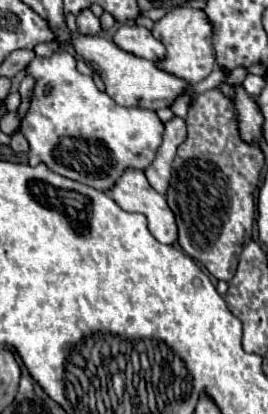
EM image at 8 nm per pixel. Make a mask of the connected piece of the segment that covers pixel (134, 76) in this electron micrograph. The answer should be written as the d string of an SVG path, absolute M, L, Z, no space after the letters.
M74 35L72 37L72 45L76 49L78 55L82 55L86 59L86 63L102 77L104 85L106 85L106 93L118 103L118 105L126 105L126 107L144 107L144 109L160 109L160 107L170 107L172 101L184 93L184 89L188 87L186 81L166 73L164 69L160 69L156 63L134 57L126 51L122 51L120 47L116 47L116 43L110 37L84 37L84 35Z

